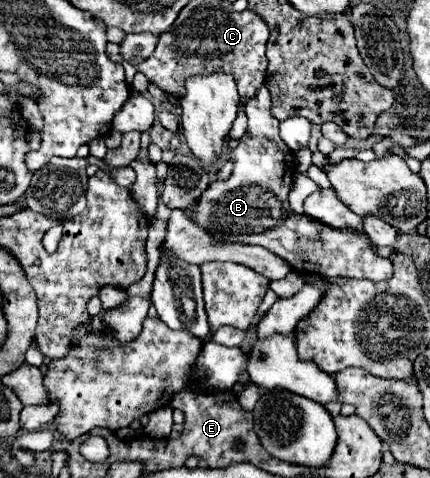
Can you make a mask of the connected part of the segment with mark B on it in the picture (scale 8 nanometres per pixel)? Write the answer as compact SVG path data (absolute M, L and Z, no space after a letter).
M264 85L244 109L248 117L248 133L230 153L230 161L234 163L232 177L228 181L212 181L208 185L192 209L194 223L204 227L218 241L262 245L300 271L320 269L320 275L326 279L390 279L390 259L384 259L374 251L366 233L332 231L332 227L324 227L322 223L316 223L316 219L298 215L288 207L290 175L296 171L296 161L294 153L288 151L288 145L280 139L278 119L274 119L270 113L270 93Z

